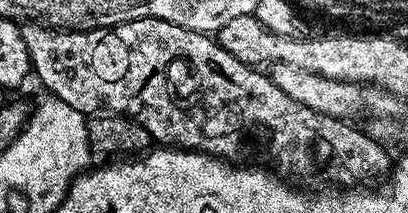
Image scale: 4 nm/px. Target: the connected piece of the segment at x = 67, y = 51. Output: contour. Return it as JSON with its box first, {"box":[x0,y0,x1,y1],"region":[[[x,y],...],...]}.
{"box":[21,18,391,188],"region":[[[155,18],[101,26],[95,30],[60,30],[43,26],[41,22],[27,21],[21,31],[30,53],[33,77],[38,77],[53,97],[64,100],[64,104],[87,116],[109,112],[133,118],[150,133],[155,143],[163,147],[197,150],[223,160],[242,160],[246,154],[246,138],[255,134],[260,141],[266,142],[266,158],[274,162],[273,169],[298,184],[322,182],[318,184],[362,188],[391,173],[391,151],[372,140],[361,125],[333,118],[308,108],[308,104],[300,104],[300,100],[292,100],[269,73],[261,74],[261,69],[245,66],[236,56],[224,52],[211,35]]]}

